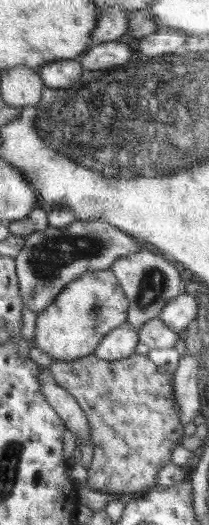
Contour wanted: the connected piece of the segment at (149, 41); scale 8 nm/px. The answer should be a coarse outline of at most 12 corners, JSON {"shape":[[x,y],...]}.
{"shape":[[163,27],[141,38],[135,53],[155,57],[185,45],[183,30]]}

